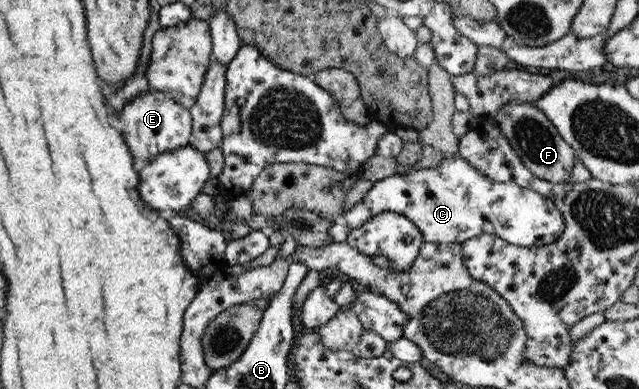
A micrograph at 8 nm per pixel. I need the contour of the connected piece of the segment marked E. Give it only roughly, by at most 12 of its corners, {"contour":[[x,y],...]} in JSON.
{"contour":[[150,89],[116,115],[131,158],[186,145],[187,108]]}

